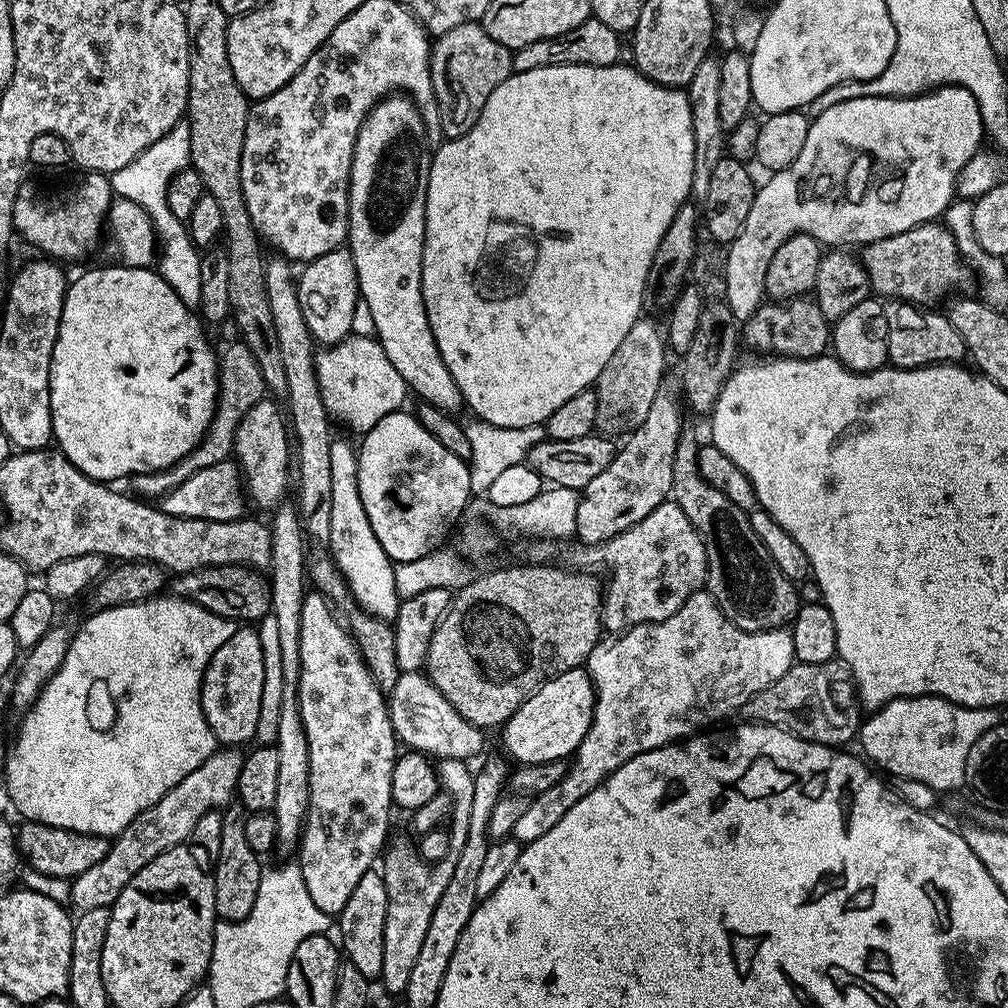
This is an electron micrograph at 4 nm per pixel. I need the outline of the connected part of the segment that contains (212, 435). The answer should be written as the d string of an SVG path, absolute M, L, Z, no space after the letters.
M235 342L218 356L218 375L220 377L220 393L216 396L216 413L210 422L208 432L200 439L200 445L190 454L186 454L172 468L165 468L162 472L145 472L131 477L131 491L140 498L159 498L165 492L171 492L178 487L184 477L190 474L198 474L206 466L214 466L218 462L229 459L233 455L236 446L236 431L250 406L254 406L258 401L265 399L266 389L262 370L258 370L258 362L254 354L242 343Z

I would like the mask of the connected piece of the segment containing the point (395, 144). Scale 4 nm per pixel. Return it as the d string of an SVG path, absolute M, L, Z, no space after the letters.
M393 94L385 100L379 100L370 110L370 114L362 122L358 130L358 138L354 142L354 158L350 170L350 182L348 183L348 239L346 247L351 252L360 283L360 298L363 304L370 306L370 314L374 317L374 337L386 352L391 365L400 373L405 380L407 391L412 396L421 396L423 403L431 404L433 408L440 409L445 414L459 413L462 408L462 399L458 390L458 382L454 374L450 374L448 364L440 353L440 341L434 338L432 333L432 317L426 314L426 306L422 298L422 250L424 249L424 227L426 226L426 186L430 178L430 166L432 165L432 152L428 148L430 133L424 126L424 114L416 107L412 97L407 94Z

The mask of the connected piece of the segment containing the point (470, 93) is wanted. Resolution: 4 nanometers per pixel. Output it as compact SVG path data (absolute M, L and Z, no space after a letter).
M483 23L454 26L431 41L430 78L434 82L436 108L440 112L440 132L449 140L465 136L478 122L486 98L511 76L513 49L494 42Z

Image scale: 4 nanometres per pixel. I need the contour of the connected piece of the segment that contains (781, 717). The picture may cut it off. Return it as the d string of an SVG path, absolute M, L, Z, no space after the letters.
M843 660L817 664L793 663L792 669L778 682L766 686L754 698L744 703L742 716L745 721L786 728L798 738L815 744L844 746L847 740L855 741L862 723L862 705L856 694L852 671Z

